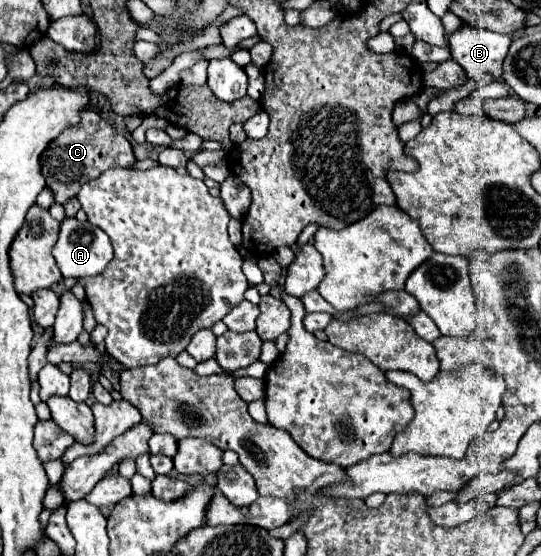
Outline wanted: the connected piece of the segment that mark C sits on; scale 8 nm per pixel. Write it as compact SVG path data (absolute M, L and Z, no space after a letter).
M92 110L82 112L82 120L74 128L66 128L42 154L42 174L46 178L46 186L54 192L58 204L74 198L82 188L82 182L94 180L108 168L130 168L136 162L130 142L116 134L116 130L100 118L100 114Z

